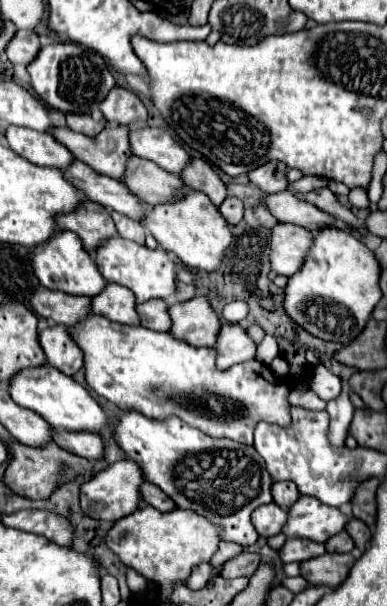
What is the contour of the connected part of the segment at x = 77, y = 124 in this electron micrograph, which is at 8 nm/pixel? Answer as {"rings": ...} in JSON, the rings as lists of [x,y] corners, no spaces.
{"rings":[[[67,115],[67,127],[77,133],[97,135],[101,129],[105,129],[105,121],[95,121],[91,115]]]}

